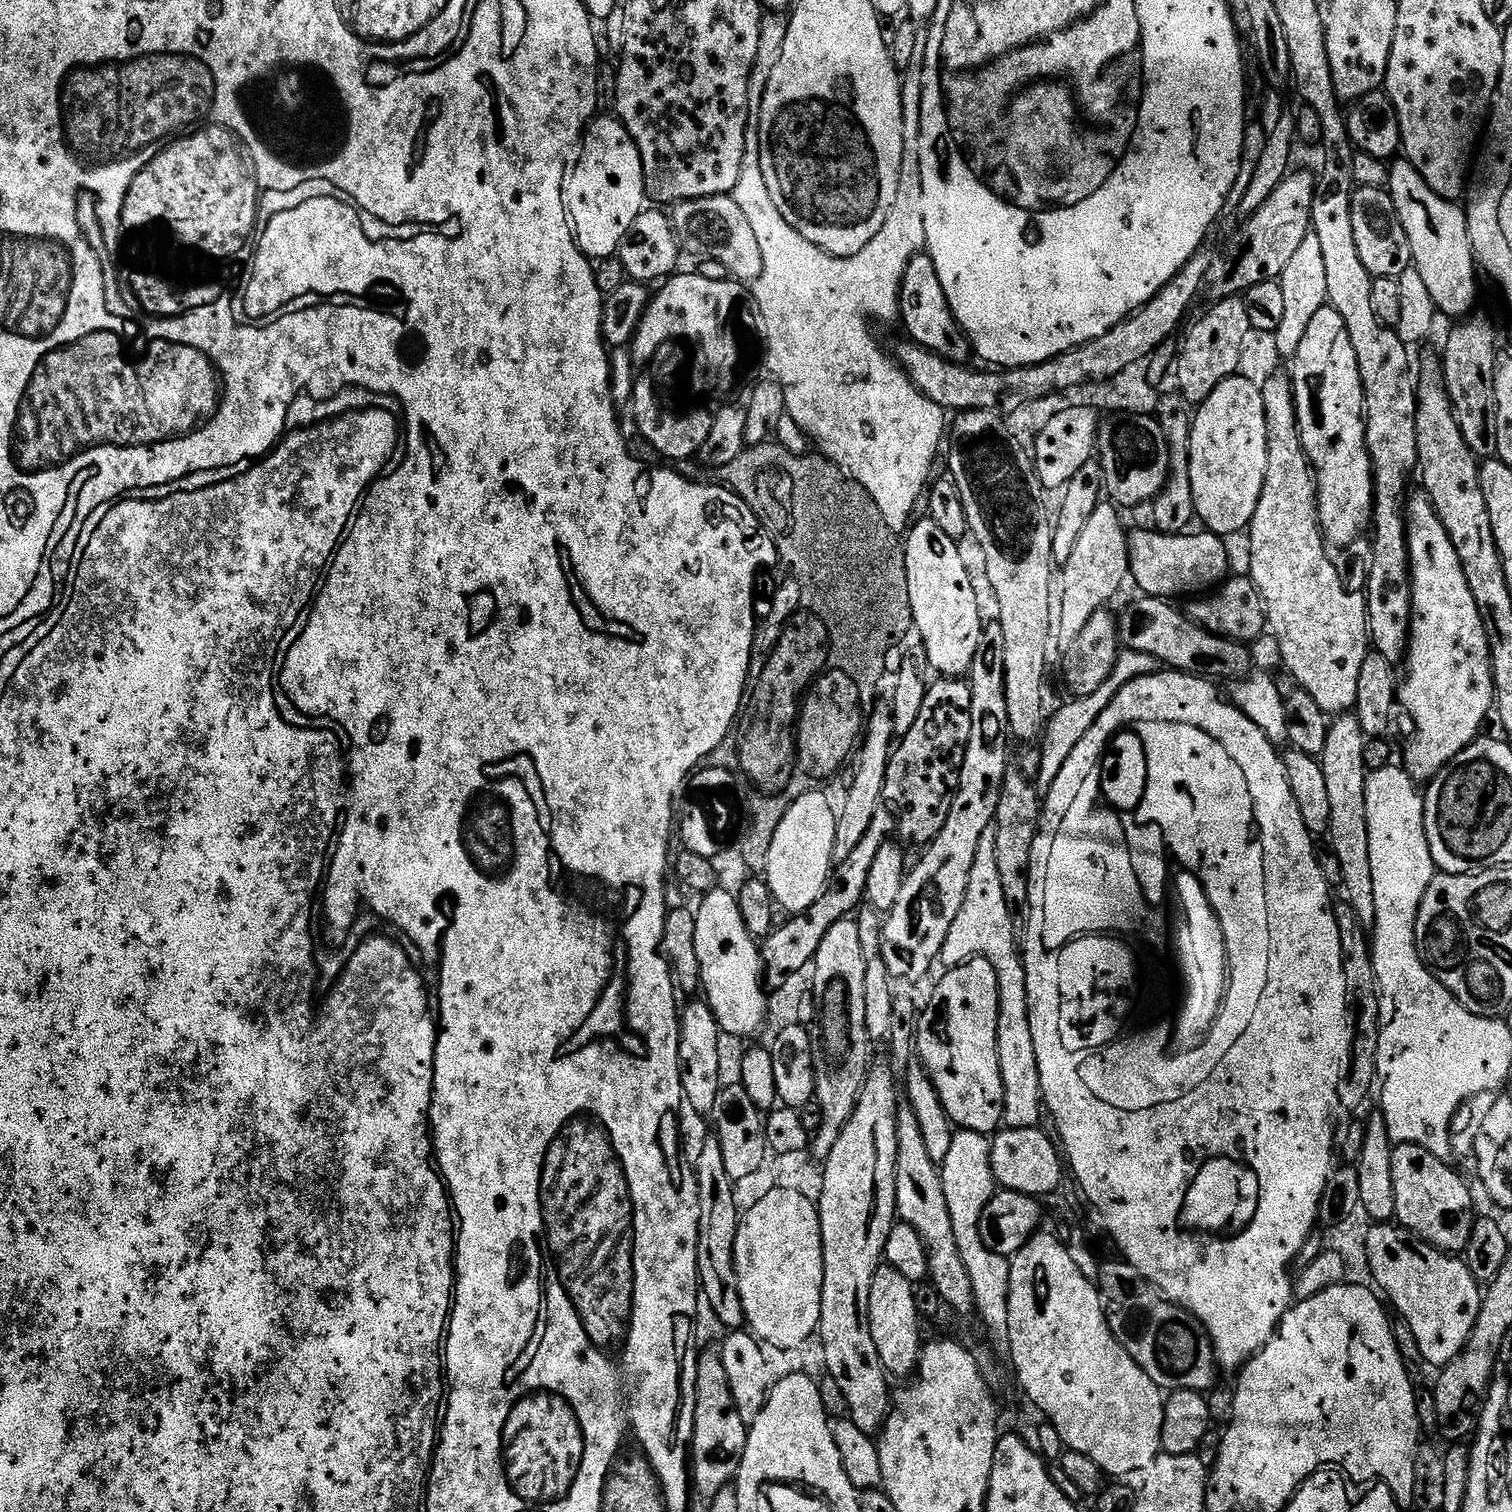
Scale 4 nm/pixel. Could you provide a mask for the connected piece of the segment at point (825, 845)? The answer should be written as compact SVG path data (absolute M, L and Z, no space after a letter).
M823 791L805 792L793 803L778 823L770 842L766 883L771 898L788 914L807 911L827 887L834 867L832 851L837 813L823 796Z

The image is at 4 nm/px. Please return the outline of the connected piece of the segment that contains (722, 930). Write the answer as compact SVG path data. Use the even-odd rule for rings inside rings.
M713 888L701 899L704 901L700 909L695 909L694 950L697 951L702 992L716 1016L719 1031L748 1038L765 1027L769 1012L769 997L762 983L762 955L756 949L757 941L744 925L737 897L723 892L722 888Z

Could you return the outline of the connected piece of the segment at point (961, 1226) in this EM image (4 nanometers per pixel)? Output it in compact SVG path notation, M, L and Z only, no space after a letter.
M953 1131L950 1150L946 1150L944 1163L938 1169L953 1234L970 1238L979 1236L979 1219L987 1203L998 1191L996 1177L992 1175L992 1145L989 1137L982 1132Z

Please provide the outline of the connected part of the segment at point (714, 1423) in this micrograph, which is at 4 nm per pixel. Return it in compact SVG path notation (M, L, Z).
M701 1351L697 1362L697 1392L696 1405L694 1406L694 1430L692 1431L692 1443L690 1445L690 1480L694 1485L694 1492L705 1498L717 1496L723 1488L729 1487L736 1479L736 1471L739 1469L740 1459L744 1456L746 1442L748 1441L749 1425L742 1422L742 1418L736 1409L736 1403L732 1392L728 1388L726 1370L722 1366L722 1358L719 1351Z

